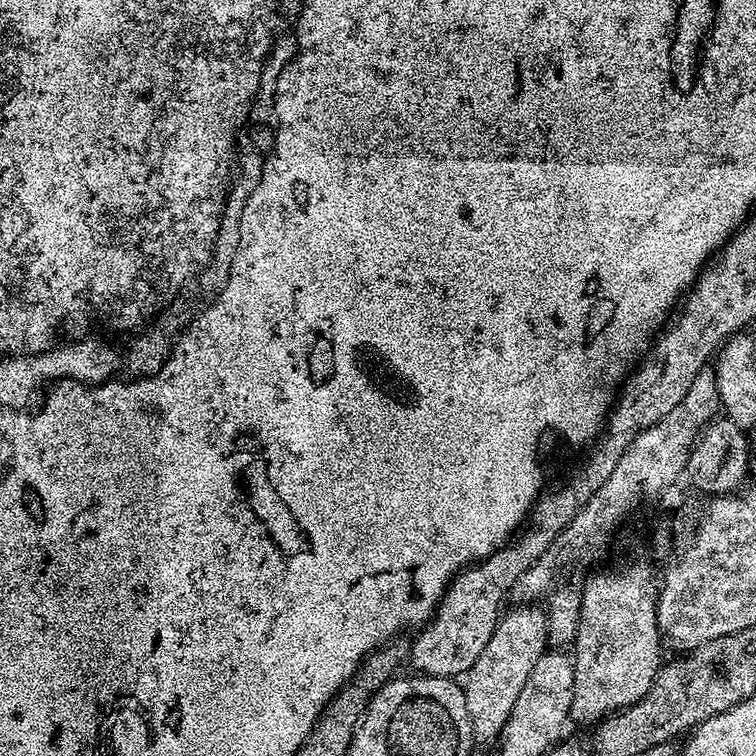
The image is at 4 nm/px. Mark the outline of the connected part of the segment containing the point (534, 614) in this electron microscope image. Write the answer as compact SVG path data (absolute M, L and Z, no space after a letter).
M535 603L525 604L523 606L516 606L513 612L505 611L501 615L499 622L496 624L494 634L490 634L490 642L486 642L486 650L482 650L482 654L478 654L478 662L474 662L474 666L470 666L470 670L465 672L462 677L462 687L464 689L464 697L466 698L466 710L472 723L472 739L477 745L492 743L495 745L503 737L504 727L510 718L510 710L514 710L514 702L518 702L518 694L522 694L522 686L526 686L526 678L530 678L530 670L534 670L534 665L538 663L538 658L544 655L548 647L548 613L543 607L537 606Z

